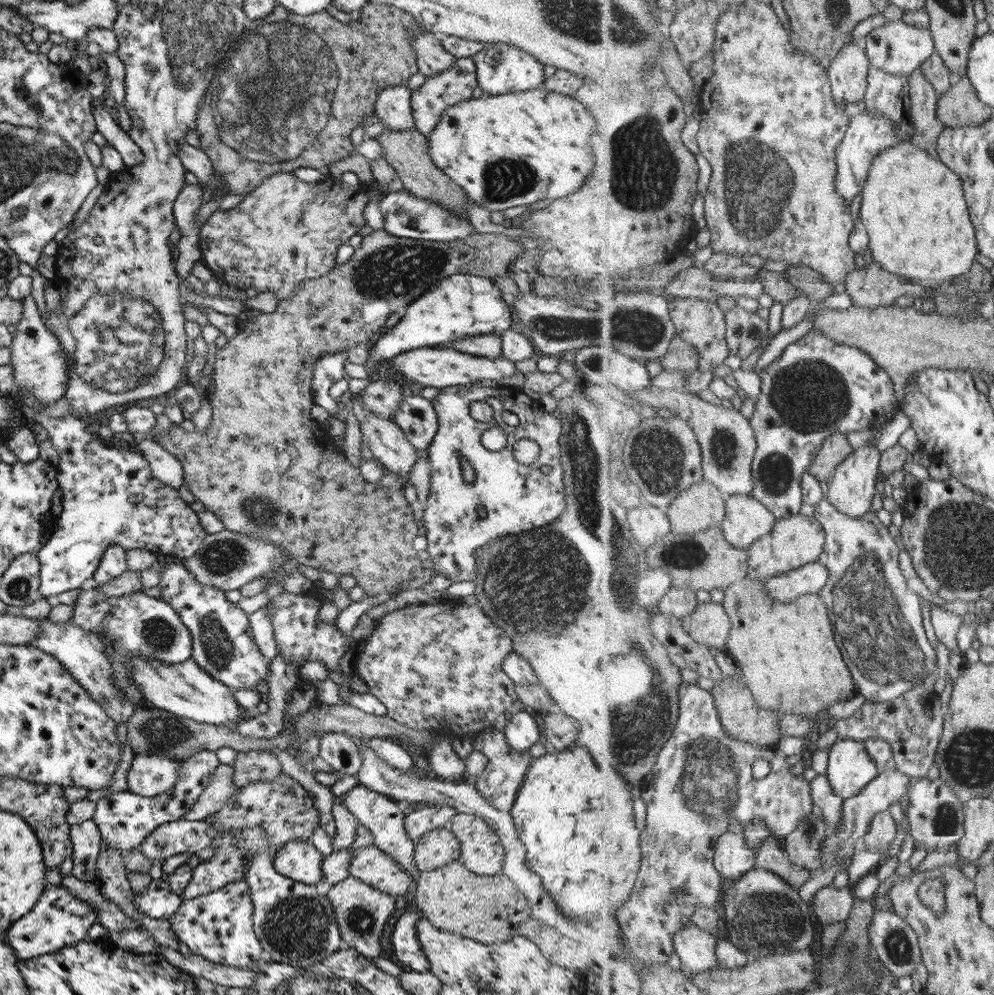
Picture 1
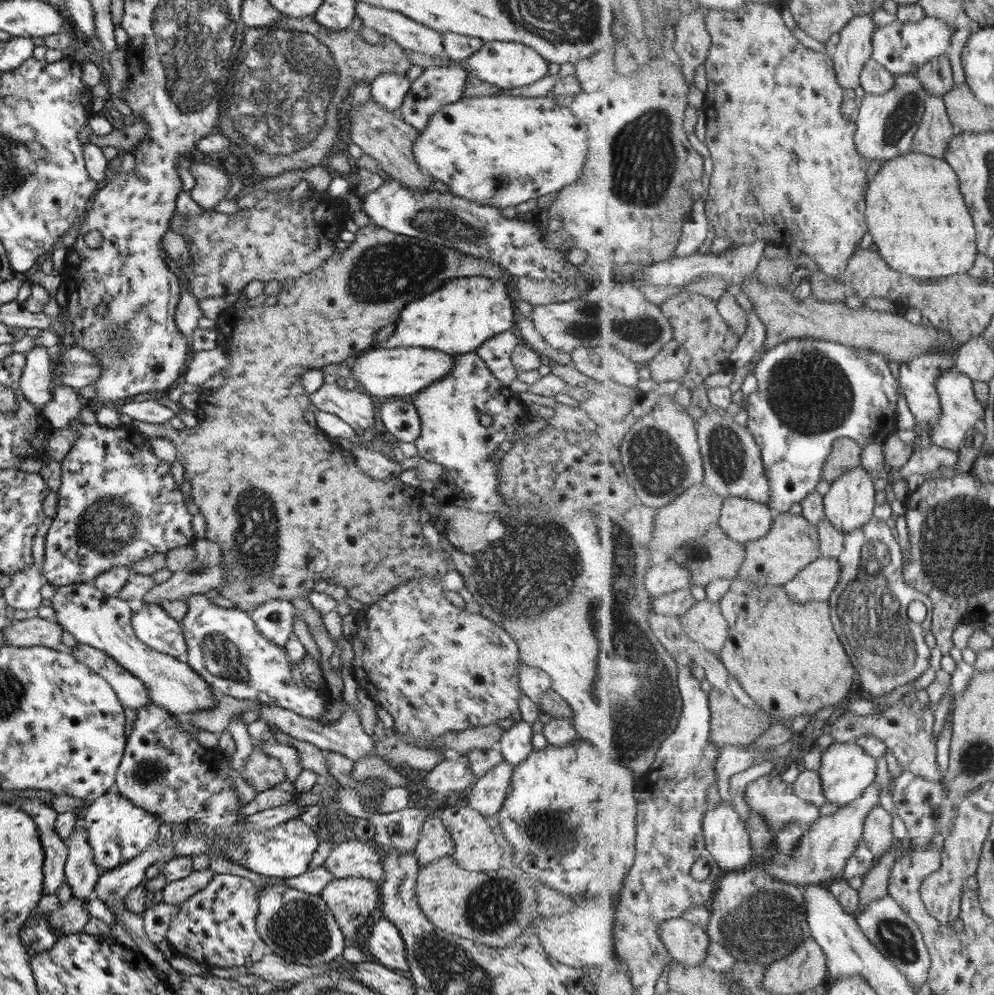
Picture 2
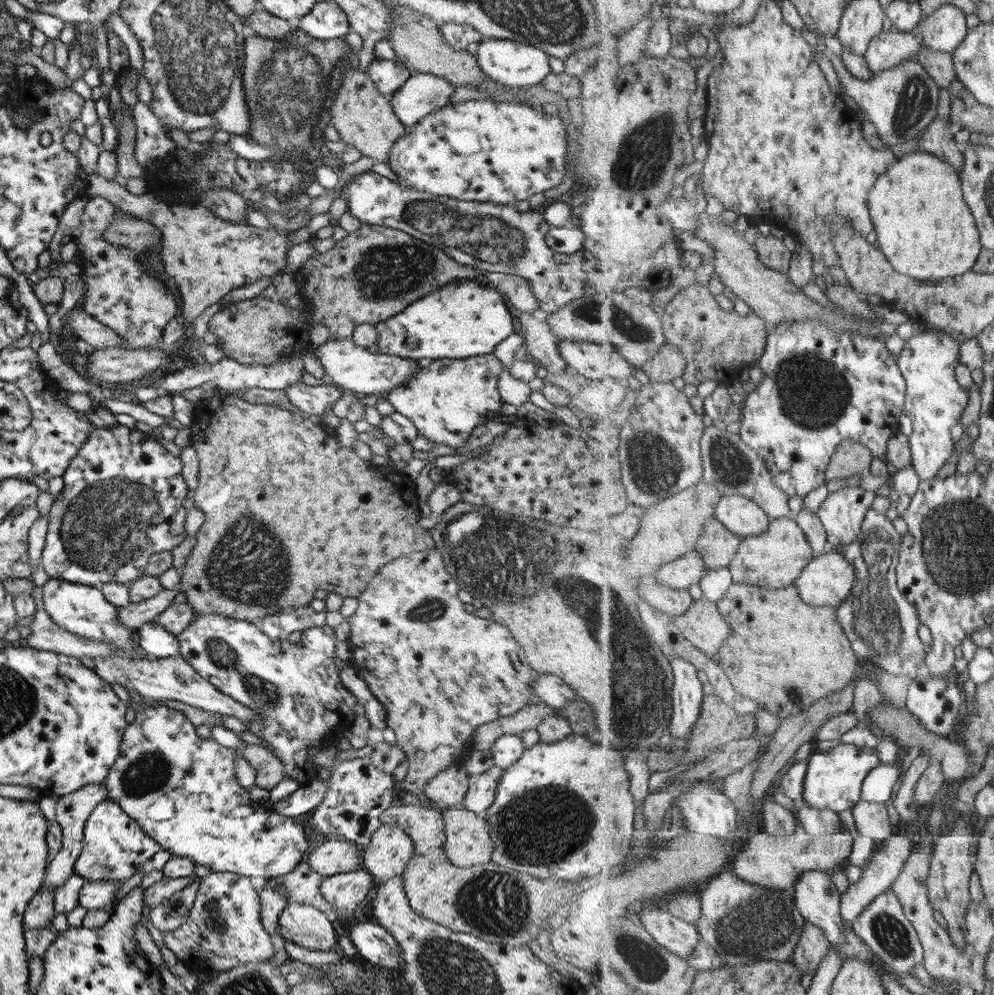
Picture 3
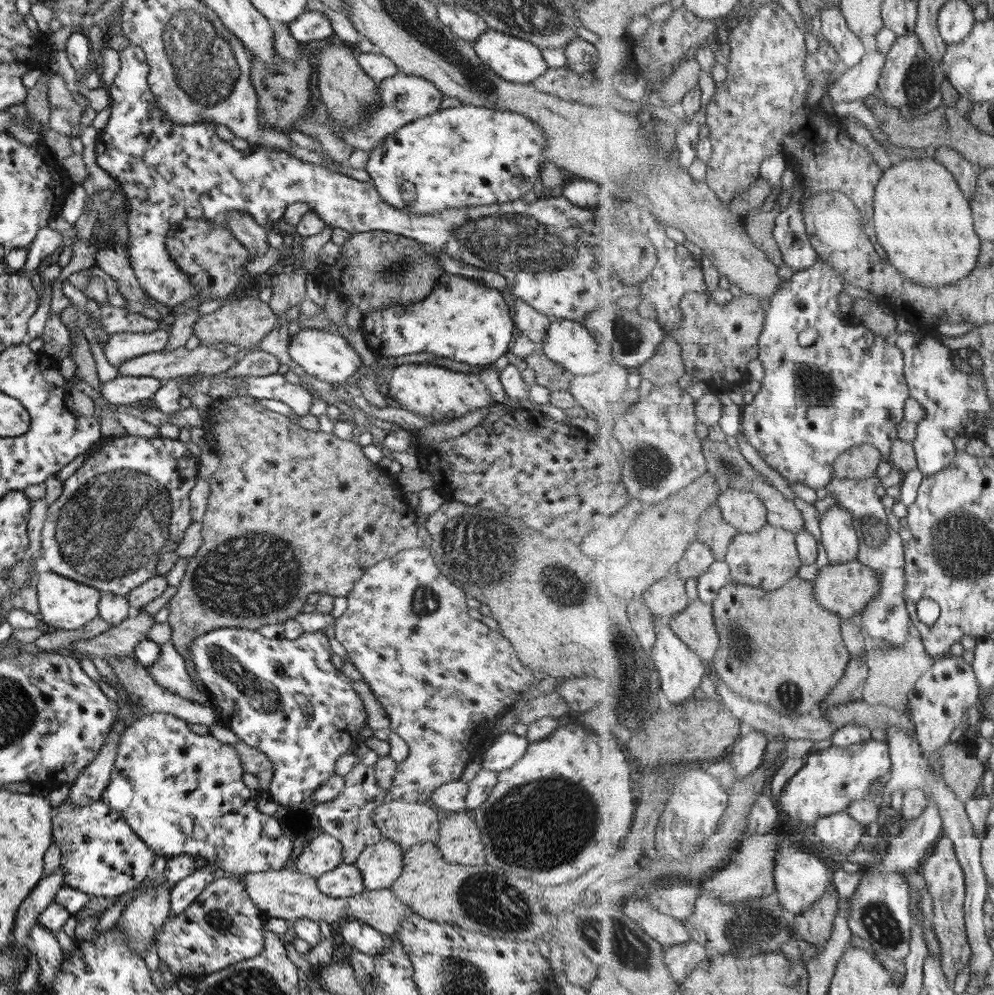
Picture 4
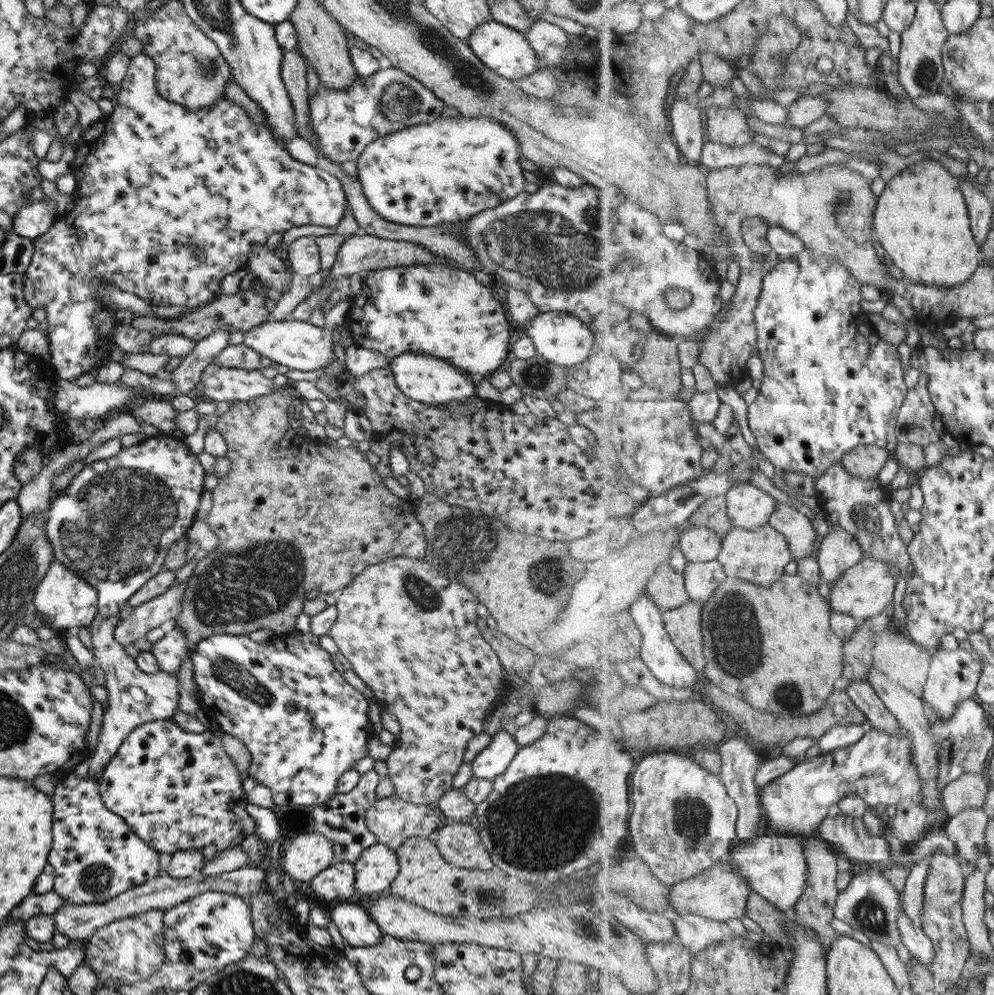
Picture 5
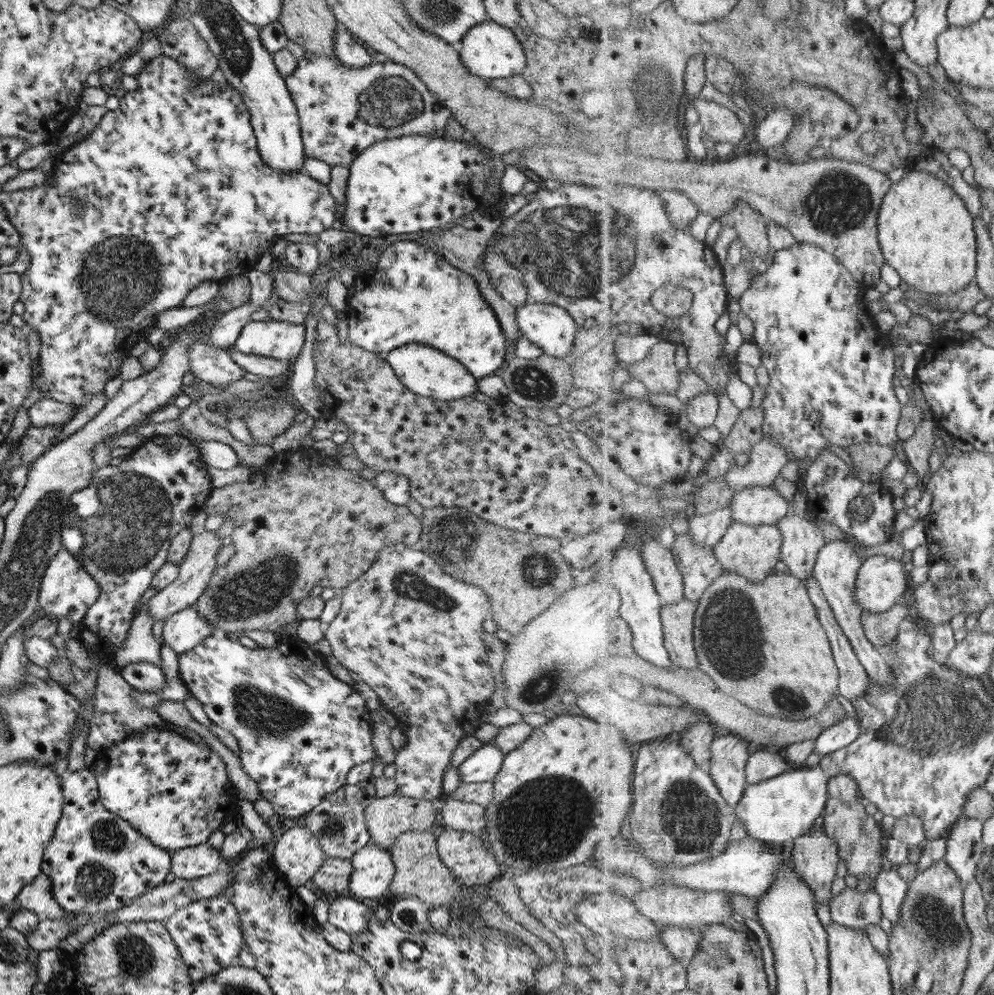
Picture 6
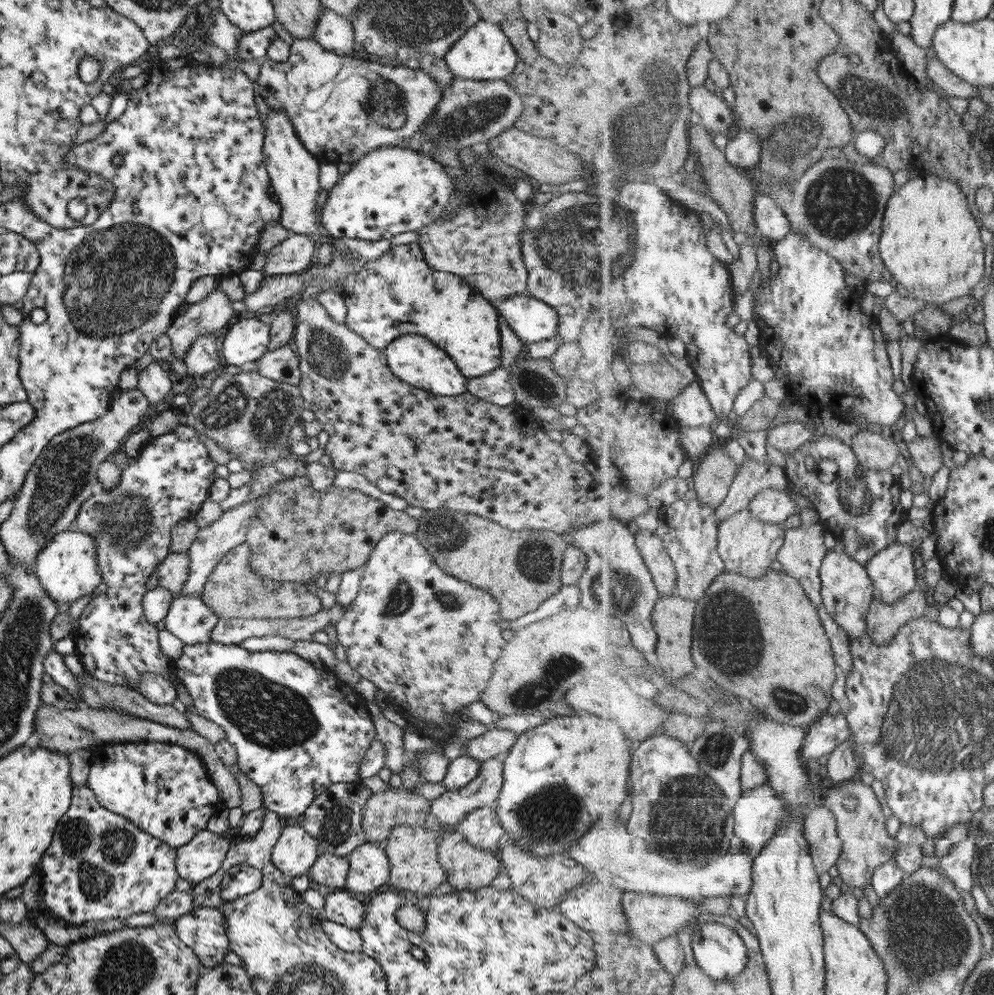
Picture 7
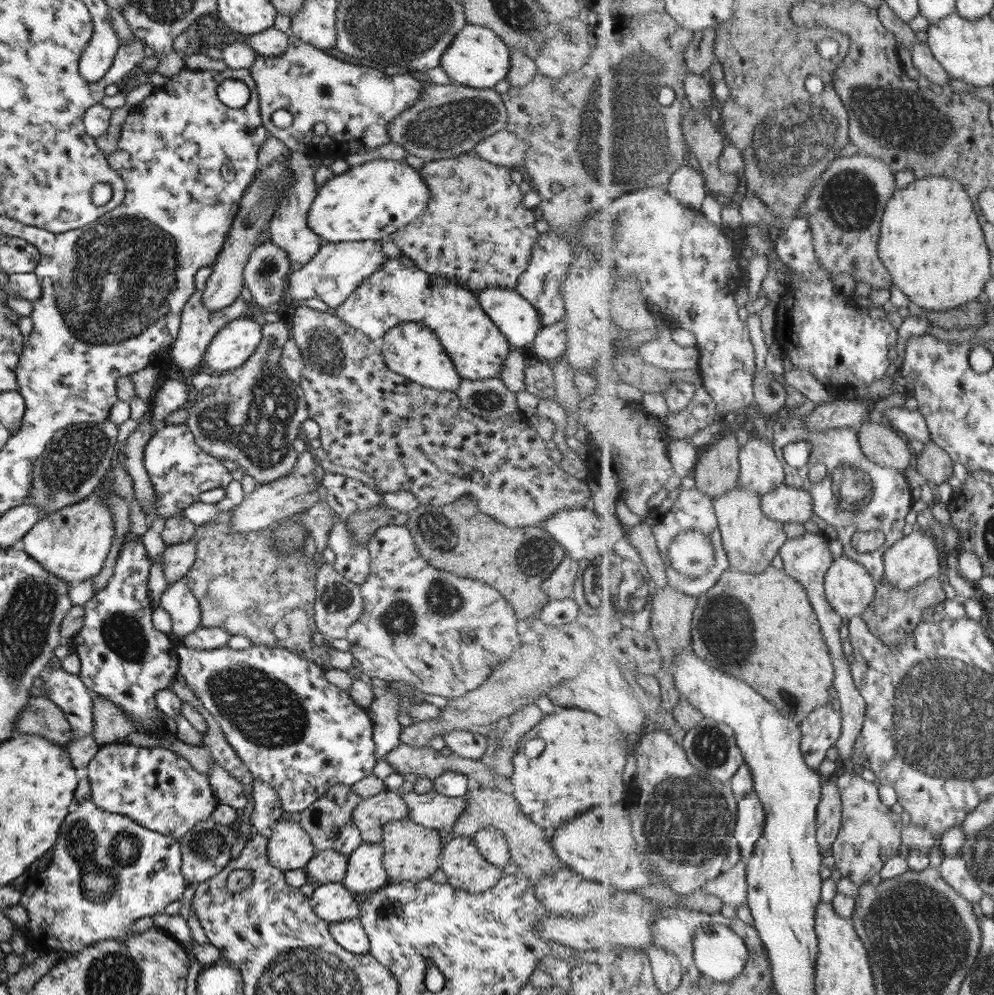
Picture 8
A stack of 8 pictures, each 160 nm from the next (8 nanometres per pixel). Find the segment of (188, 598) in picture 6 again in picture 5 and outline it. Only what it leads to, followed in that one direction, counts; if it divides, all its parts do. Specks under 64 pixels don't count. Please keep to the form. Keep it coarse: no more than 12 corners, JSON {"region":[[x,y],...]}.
{"region":[[186,580],[136,606],[116,624],[121,646],[178,616]]}

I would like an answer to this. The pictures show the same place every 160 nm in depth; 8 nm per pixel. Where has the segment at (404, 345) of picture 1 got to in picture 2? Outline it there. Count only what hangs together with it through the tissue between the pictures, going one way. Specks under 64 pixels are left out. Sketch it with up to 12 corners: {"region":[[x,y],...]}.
{"region":[[504,278],[406,304],[380,348],[455,356],[509,331]]}

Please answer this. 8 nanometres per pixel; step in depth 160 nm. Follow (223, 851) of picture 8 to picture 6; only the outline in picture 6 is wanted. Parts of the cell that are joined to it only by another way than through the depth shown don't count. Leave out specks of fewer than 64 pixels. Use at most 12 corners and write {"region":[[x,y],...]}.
{"region":[[203,843],[170,852],[169,872],[193,879],[220,864],[217,849]]}

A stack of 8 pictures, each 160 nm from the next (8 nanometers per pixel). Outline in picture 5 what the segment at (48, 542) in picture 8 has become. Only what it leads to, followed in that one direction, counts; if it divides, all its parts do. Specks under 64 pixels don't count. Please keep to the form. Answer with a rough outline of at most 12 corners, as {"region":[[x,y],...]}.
{"region":[[53,560],[32,604],[55,631],[87,627],[97,593]]}

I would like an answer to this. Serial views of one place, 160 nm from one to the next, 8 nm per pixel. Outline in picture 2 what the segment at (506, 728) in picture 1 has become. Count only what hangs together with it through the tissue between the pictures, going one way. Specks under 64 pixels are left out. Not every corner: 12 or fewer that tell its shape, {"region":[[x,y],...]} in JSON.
{"region":[[530,723],[501,732],[494,745],[513,767],[532,751]]}

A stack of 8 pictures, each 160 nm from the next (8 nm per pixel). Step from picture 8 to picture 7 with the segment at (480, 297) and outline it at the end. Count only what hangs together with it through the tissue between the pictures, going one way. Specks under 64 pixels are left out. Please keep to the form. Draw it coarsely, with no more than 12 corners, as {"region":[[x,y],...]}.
{"region":[[523,293],[499,299],[500,319],[524,344],[557,339],[557,313]]}

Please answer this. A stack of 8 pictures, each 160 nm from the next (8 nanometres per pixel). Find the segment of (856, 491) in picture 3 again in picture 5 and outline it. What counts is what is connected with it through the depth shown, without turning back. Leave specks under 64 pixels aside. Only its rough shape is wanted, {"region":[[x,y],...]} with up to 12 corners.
{"region":[[842,526],[822,539],[818,561],[829,590],[863,560],[860,541]]}

